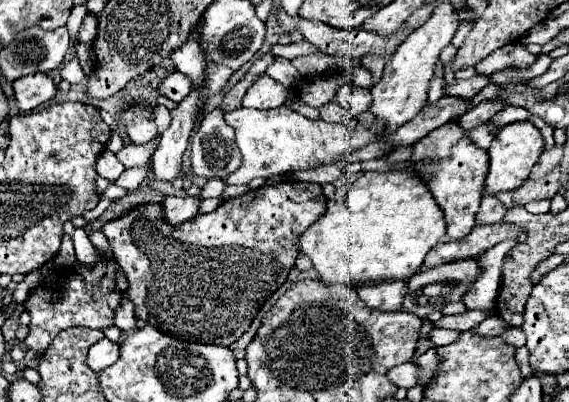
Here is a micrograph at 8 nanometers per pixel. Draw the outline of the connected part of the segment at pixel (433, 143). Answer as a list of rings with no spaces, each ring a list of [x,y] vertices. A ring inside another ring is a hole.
[[[444,124],[414,144],[412,160],[410,170],[414,170],[428,184],[428,190],[436,202],[440,202],[440,208],[446,216],[448,230],[444,240],[460,240],[468,236],[476,224],[476,214],[484,194],[488,152],[474,146],[466,136],[466,130],[462,130],[458,124]]]

